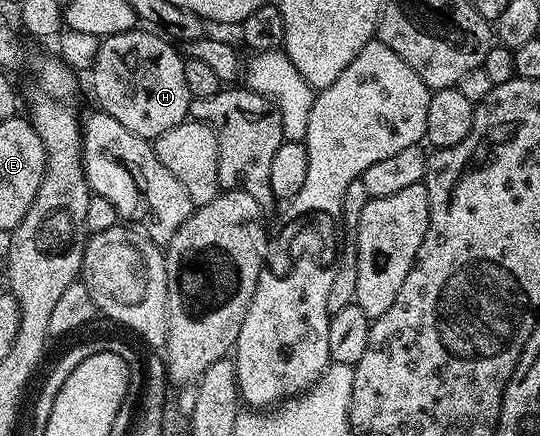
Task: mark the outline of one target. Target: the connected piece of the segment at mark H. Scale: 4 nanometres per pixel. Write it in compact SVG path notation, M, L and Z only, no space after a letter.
M149 29L116 33L101 40L92 68L97 106L116 117L124 129L147 141L159 139L168 129L187 122L192 96L188 81L184 81L184 59L178 51L170 40Z

